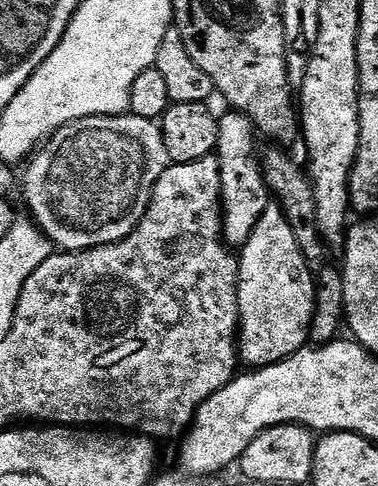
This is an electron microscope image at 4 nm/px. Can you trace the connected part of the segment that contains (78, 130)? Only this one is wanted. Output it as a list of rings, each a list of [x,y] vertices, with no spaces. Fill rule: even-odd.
[[[126,112],[113,117],[82,117],[65,127],[61,127],[53,136],[47,138],[42,147],[36,149],[26,162],[25,168],[27,170],[23,173],[23,197],[27,200],[28,207],[31,208],[31,213],[29,213],[30,220],[38,225],[39,230],[50,239],[52,246],[59,251],[76,254],[86,249],[96,249],[102,245],[112,245],[121,239],[125,239],[139,226],[139,220],[143,217],[143,210],[145,208],[145,193],[143,197],[143,164],[146,161],[151,161],[150,176],[152,178],[160,177],[166,171],[169,164],[167,148],[163,142],[163,130],[155,121],[133,117],[130,112]]]

